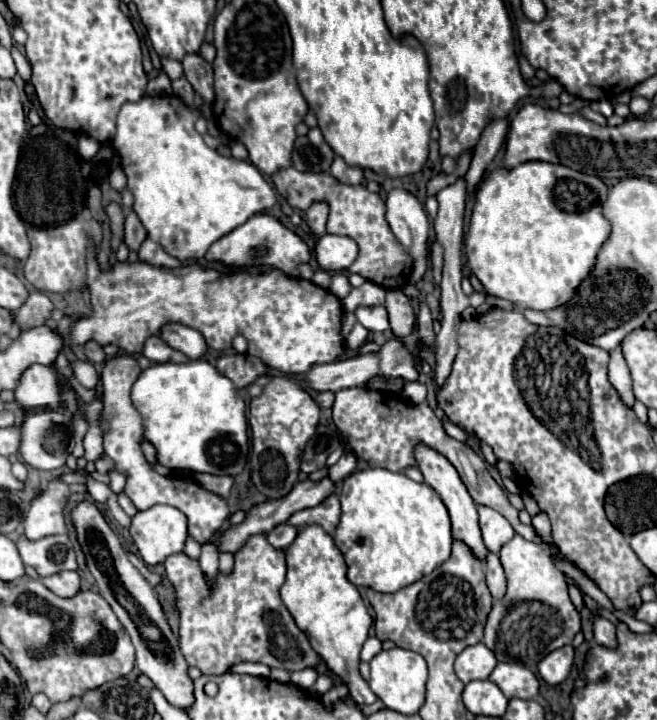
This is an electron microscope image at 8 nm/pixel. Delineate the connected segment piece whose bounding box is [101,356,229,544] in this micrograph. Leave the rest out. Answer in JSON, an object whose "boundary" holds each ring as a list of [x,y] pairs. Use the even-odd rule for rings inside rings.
{"boundary":[[[115,356],[111,358],[103,372],[101,372],[101,382],[103,382],[103,412],[101,412],[101,428],[103,428],[103,444],[105,444],[105,454],[115,460],[117,472],[127,474],[127,484],[125,484],[125,494],[131,498],[131,502],[137,506],[137,510],[147,510],[155,504],[169,504],[179,508],[187,518],[189,518],[189,534],[199,542],[211,542],[223,522],[229,518],[229,508],[227,502],[207,490],[203,490],[195,480],[191,478],[171,478],[171,476],[161,476],[151,470],[149,462],[145,460],[141,452],[141,440],[143,440],[143,424],[141,424],[141,414],[133,408],[131,402],[131,386],[141,374],[141,368],[133,356]]]}

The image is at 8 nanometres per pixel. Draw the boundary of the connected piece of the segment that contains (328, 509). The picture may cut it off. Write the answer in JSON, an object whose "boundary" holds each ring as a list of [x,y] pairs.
{"boundary":[[[329,494],[319,506],[313,508],[305,508],[297,514],[293,514],[289,518],[291,526],[303,528],[307,524],[317,524],[321,526],[327,534],[333,534],[337,524],[339,524],[339,516],[341,516],[341,508],[339,508],[339,498],[335,494]]]}

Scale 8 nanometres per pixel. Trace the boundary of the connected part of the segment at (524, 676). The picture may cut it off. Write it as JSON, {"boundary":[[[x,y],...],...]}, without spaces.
{"boundary":[[[499,662],[489,680],[493,680],[507,698],[529,700],[535,698],[539,692],[537,676],[529,668],[513,662]]]}

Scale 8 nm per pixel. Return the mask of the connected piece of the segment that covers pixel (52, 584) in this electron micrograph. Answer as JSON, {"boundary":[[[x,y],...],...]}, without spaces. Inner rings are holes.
{"boundary":[[[57,572],[41,580],[53,594],[61,598],[71,598],[79,592],[79,574],[77,572]]]}

